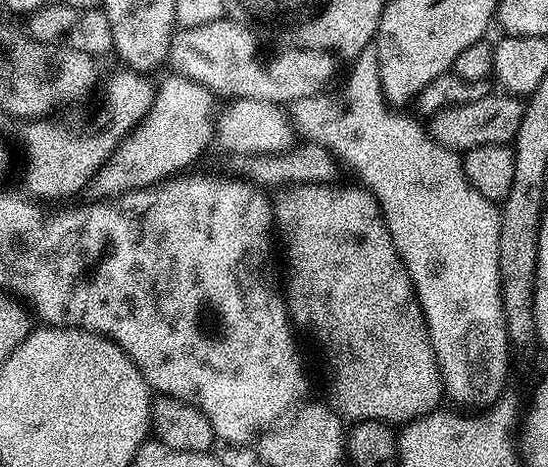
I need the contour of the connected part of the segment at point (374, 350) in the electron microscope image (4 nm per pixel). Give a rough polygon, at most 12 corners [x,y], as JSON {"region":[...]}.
{"region":[[281,189],[289,318],[328,406],[404,425],[445,384],[370,191]]}

